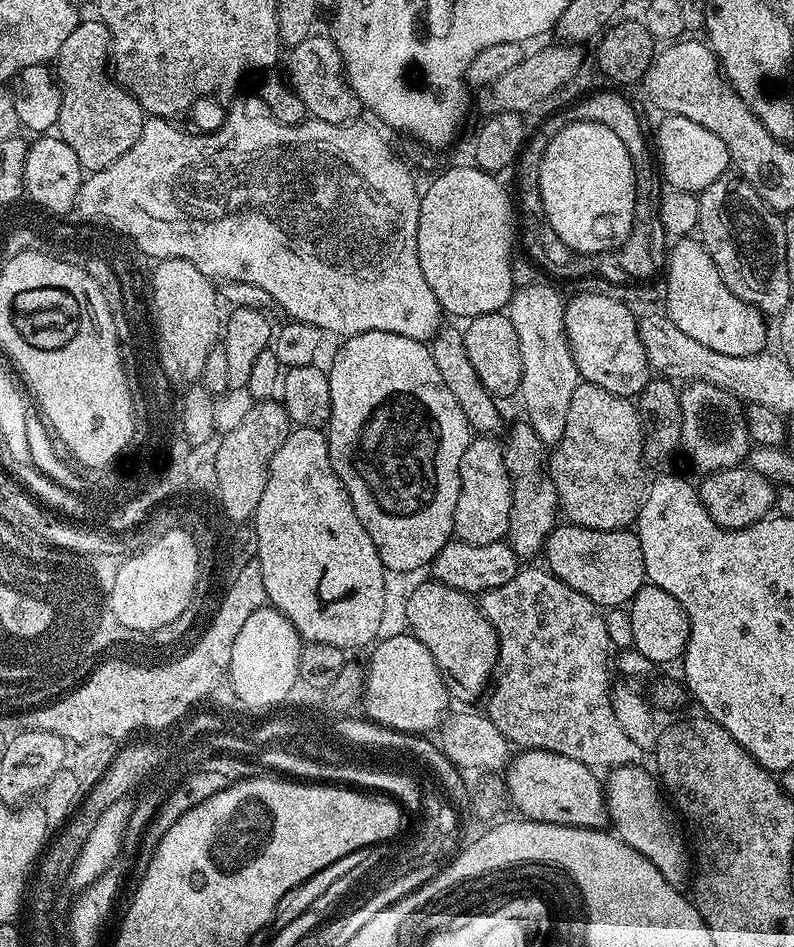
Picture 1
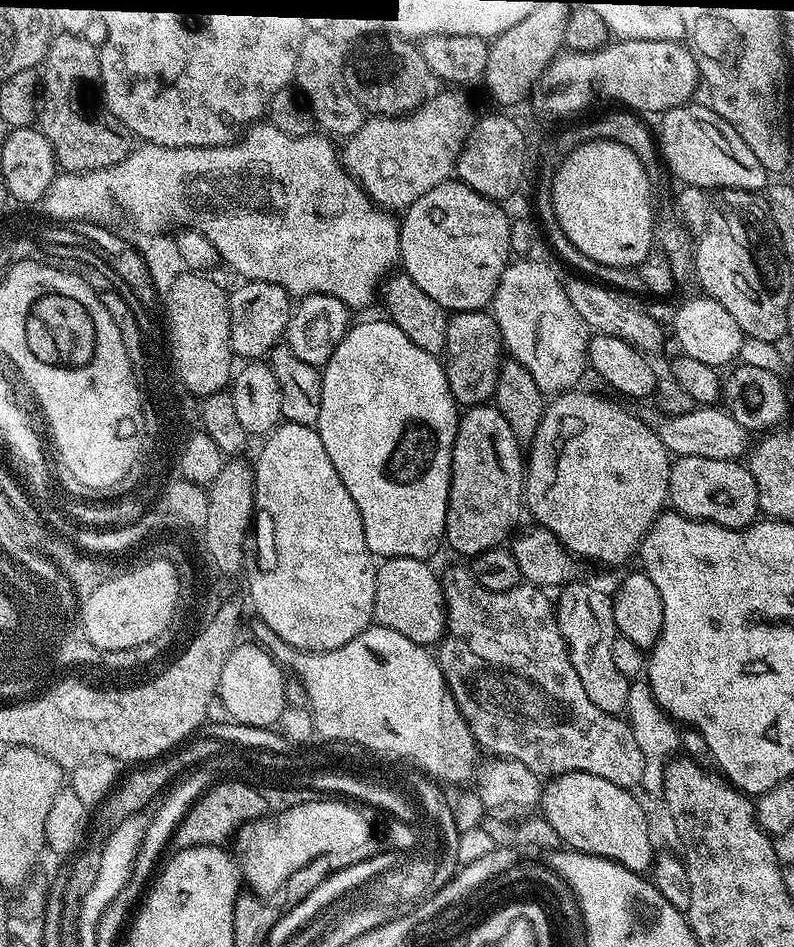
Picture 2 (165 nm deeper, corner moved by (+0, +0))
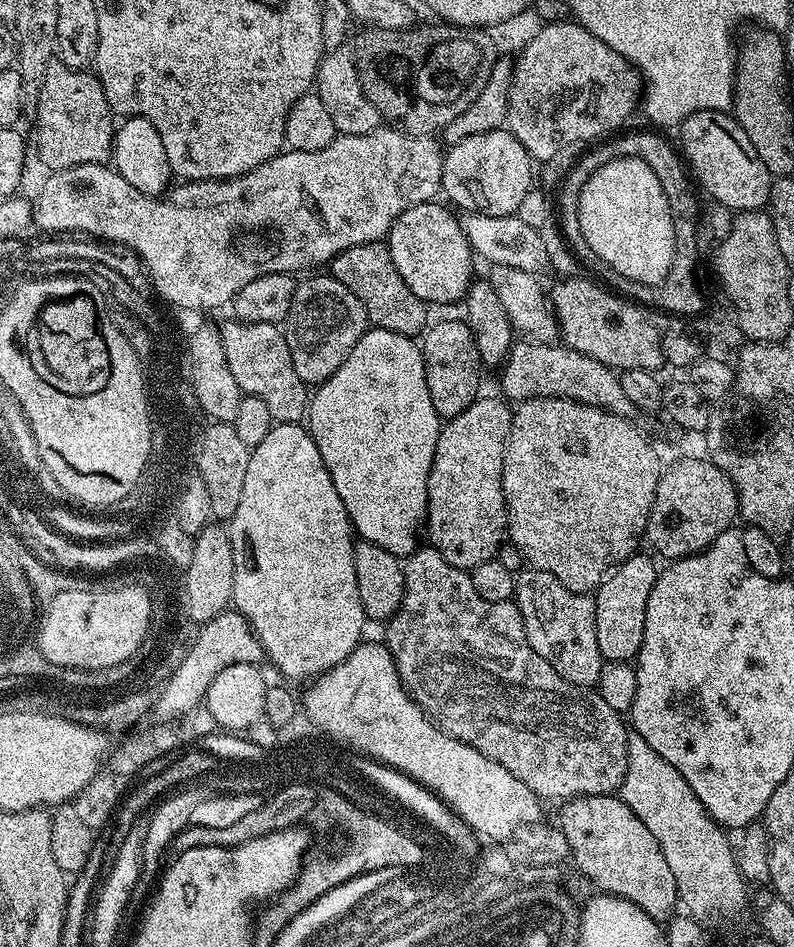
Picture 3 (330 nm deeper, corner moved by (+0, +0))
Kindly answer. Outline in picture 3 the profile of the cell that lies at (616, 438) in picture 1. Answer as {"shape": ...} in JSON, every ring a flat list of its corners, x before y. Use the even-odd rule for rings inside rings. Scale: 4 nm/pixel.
{"shape":[[534,400,523,407,512,425,512,451,508,458,510,532,524,543,536,568,553,572,569,593,585,596,599,590,610,574,641,551,640,543,650,532,666,460,661,449,646,442,626,422,593,408,579,408,566,400],[532,416,556,416,556,425,544,440,532,440]]}

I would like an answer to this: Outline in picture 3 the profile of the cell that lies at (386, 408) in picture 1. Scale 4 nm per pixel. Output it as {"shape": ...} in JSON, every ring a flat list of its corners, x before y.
{"shape":[[369,327,362,334,362,338,358,338,358,346,354,346,350,355,326,379,319,381,311,389,311,394,312,401,306,421,308,433,310,438,314,438,314,446,318,446,318,454,322,454,322,462,326,462,326,466,330,466,330,474,334,474,334,482,338,482,338,490,342,490,342,494,346,498,346,506,350,506,352,524,356,527,361,541,377,544,379,548,390,550,390,554,398,554,398,558,409,562,429,551,428,511,430,510,430,494,432,493,432,471,446,417,432,393,427,351,417,341,407,340,398,334,390,334,390,330]]}

